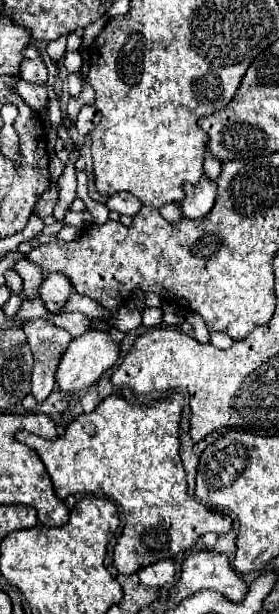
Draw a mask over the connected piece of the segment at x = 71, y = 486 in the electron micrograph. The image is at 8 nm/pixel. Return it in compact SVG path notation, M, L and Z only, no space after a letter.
M173 393L163 401L155 401L153 405L131 405L121 395L109 395L103 399L93 413L79 415L61 439L45 441L37 439L31 433L19 433L19 439L33 447L51 475L55 493L59 499L75 493L105 493L107 499L115 501L123 507L125 529L115 545L113 565L119 573L131 575L139 569L157 563L161 559L173 557L179 551L191 549L197 539L209 531L227 533L233 527L233 519L229 515L221 515L209 507L197 503L191 495L187 495L187 481L183 463L179 457L179 421L183 411L183 395Z

